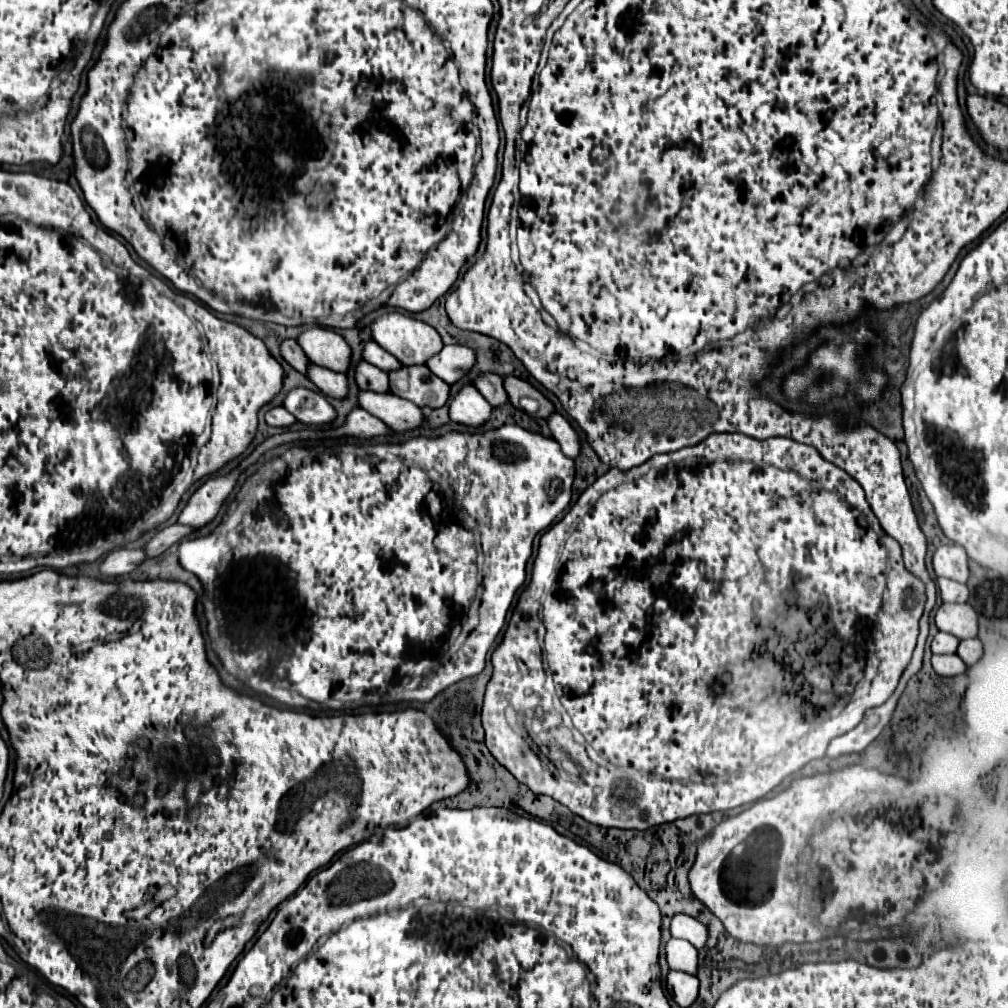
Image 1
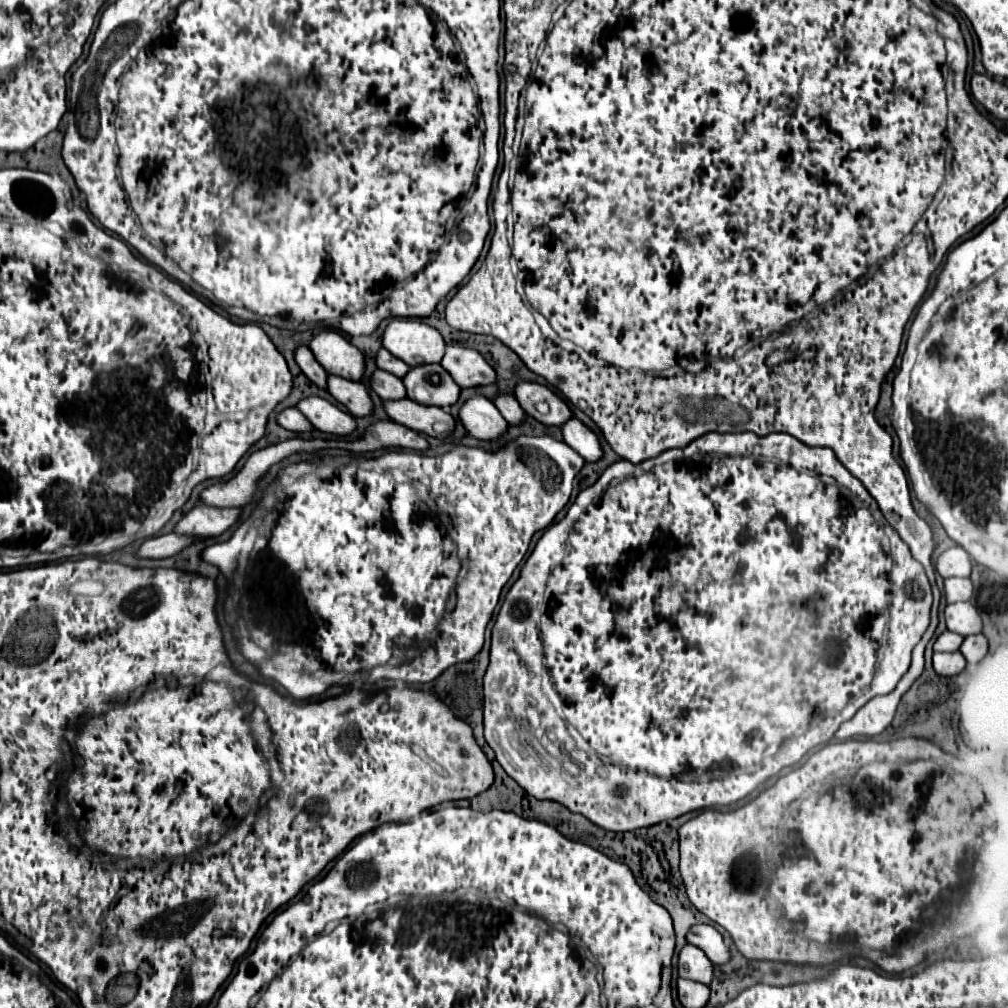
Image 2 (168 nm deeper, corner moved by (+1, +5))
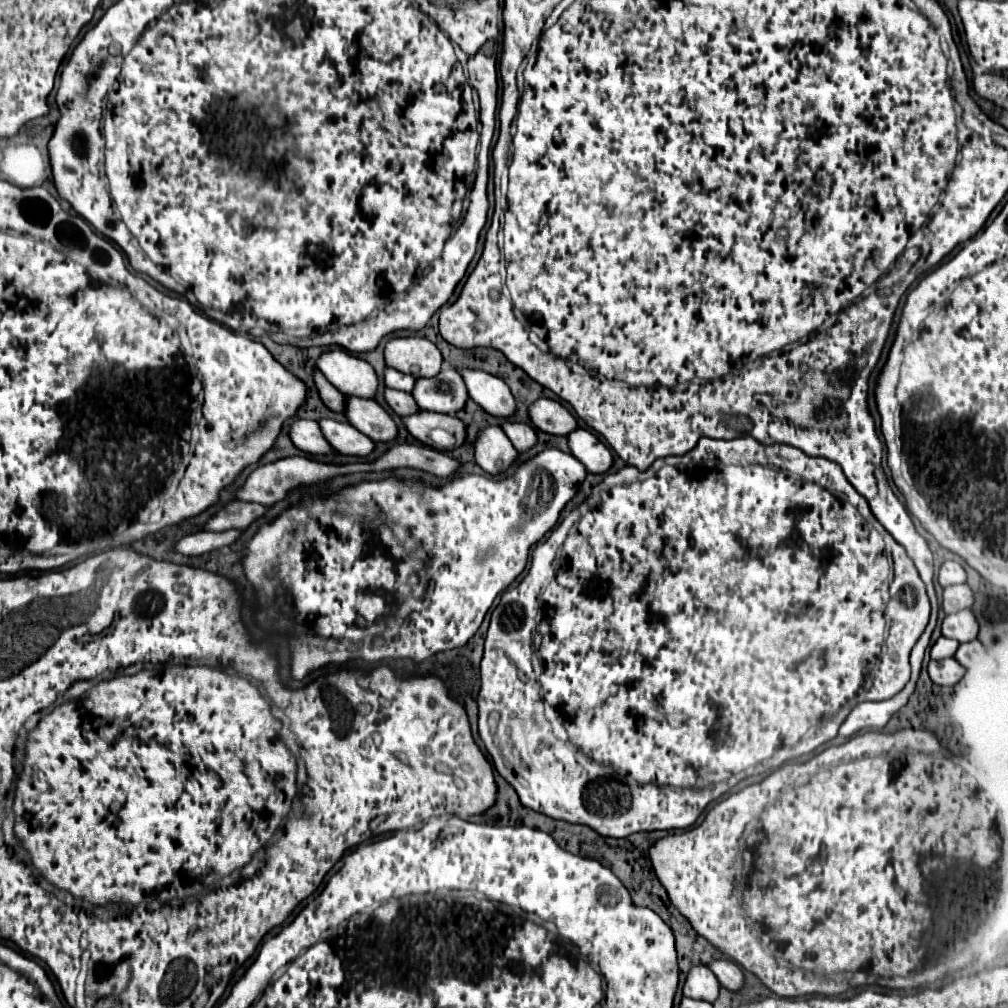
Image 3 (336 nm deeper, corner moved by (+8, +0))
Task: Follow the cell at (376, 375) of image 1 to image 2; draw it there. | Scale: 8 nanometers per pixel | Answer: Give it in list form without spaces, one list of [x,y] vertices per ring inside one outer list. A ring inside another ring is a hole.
[[[377,369],[373,373],[373,381],[371,381],[371,387],[373,391],[385,399],[385,401],[397,401],[397,399],[405,399],[407,397],[407,391],[405,391],[405,385],[403,385],[403,379],[387,373],[387,371],[381,371]]]

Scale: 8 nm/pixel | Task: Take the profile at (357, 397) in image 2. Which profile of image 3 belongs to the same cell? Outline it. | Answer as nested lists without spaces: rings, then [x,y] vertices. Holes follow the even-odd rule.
[[[344,396],[344,414],[354,428],[364,432],[374,442],[390,442],[398,434],[388,412],[374,400]]]

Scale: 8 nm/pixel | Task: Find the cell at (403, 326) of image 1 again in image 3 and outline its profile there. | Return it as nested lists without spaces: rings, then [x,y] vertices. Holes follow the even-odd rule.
[[[420,336],[390,338],[384,346],[384,358],[386,366],[412,374],[414,378],[432,378],[442,368],[440,350],[428,338]]]

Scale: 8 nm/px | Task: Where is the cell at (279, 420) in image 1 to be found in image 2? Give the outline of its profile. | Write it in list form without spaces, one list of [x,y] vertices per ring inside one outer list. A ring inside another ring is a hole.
[[[295,407],[281,411],[277,421],[279,421],[279,425],[283,425],[285,429],[295,431],[295,433],[309,433],[309,431],[313,431],[313,425],[309,423],[309,419]]]

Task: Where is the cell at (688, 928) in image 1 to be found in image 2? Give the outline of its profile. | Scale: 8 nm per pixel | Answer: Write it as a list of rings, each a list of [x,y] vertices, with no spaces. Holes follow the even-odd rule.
[[[711,925],[691,927],[687,941],[699,947],[715,965],[725,965],[731,959],[729,947],[723,943],[723,937],[719,935],[719,931],[715,931]]]

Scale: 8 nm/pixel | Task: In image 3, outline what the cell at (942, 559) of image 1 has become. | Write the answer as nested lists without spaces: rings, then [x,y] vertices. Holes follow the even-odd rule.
[[[946,560],[942,566],[940,566],[940,572],[938,572],[938,582],[940,586],[950,586],[950,584],[962,584],[966,582],[966,572],[964,568],[954,562],[954,560]]]

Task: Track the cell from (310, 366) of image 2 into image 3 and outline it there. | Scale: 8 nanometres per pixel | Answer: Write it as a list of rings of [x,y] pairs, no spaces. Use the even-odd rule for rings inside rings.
[[[314,370],[312,376],[314,376],[314,384],[316,384],[316,388],[318,388],[318,394],[320,394],[322,402],[324,402],[330,410],[342,412],[342,410],[344,410],[344,396],[342,396],[342,392],[338,392],[338,390],[322,376],[320,370]]]

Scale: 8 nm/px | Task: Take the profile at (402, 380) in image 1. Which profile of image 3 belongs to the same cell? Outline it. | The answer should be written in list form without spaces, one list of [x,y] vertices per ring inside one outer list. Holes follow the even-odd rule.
[[[442,368],[434,378],[418,378],[412,396],[420,410],[456,414],[468,400],[468,390],[454,368]]]

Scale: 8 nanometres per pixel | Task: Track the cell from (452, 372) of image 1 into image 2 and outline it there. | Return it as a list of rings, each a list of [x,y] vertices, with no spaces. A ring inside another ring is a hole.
[[[449,345],[441,365],[453,375],[459,387],[481,387],[495,383],[495,369],[473,349]]]

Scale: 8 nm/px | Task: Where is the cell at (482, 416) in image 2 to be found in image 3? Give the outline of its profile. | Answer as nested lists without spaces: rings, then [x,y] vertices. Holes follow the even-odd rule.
[[[486,426],[478,432],[478,438],[474,442],[474,454],[476,464],[482,470],[498,474],[514,462],[518,452],[500,426]]]

